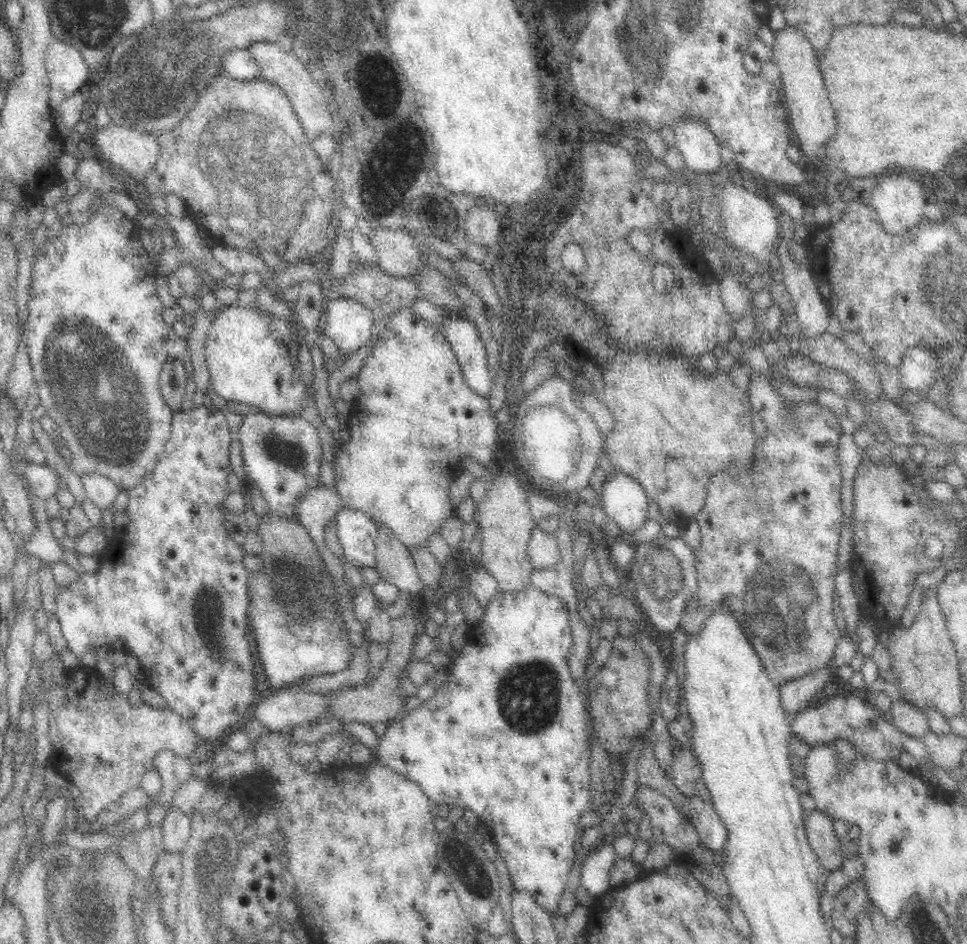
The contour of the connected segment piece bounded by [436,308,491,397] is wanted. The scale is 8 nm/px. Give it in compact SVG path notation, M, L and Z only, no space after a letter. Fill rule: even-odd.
M444 308L442 320L436 326L452 347L466 385L476 394L486 397L490 392L491 375L488 373L485 344L475 322L464 311Z

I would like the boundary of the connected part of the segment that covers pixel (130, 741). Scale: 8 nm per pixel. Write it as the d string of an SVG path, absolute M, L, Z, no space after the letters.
M37 630L37 634L35 634L35 638L33 640L33 654L32 654L32 667L36 669L38 676L38 692L36 693L28 693L26 691L26 685L24 686L24 692L22 692L22 702L20 702L20 710L30 710L31 713L35 711L36 707L40 705L46 707L48 709L48 748L49 754L52 754L52 764L54 764L54 756L56 756L56 777L55 780L63 782L64 784L74 784L78 790L80 790L80 794L82 795L81 806L82 806L82 816L86 822L94 822L100 814L104 813L108 808L111 808L115 802L118 802L126 794L129 790L138 788L141 786L142 778L144 774L148 772L148 770L154 770L155 764L154 759L164 751L173 752L178 756L179 759L191 758L194 750L196 750L196 742L198 742L198 738L196 738L197 733L194 732L194 729L191 728L190 723L182 718L179 714L176 714L173 710L170 710L167 706L148 706L143 701L138 702L137 704L131 704L128 701L128 697L126 694L122 694L117 688L116 685L112 681L112 677L108 671L104 671L98 668L95 665L87 665L81 666L77 668L66 668L63 674L63 678L60 683L54 682L54 677L50 675L49 677L43 678L40 674L42 670L42 666L45 662L52 662L53 658L57 654L57 650L52 646L50 637L48 637L48 632Z

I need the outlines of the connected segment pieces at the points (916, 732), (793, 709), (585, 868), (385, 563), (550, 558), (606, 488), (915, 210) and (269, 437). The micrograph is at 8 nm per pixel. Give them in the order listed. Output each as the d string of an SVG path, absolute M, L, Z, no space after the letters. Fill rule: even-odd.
M907 701L892 702L892 709L886 717L902 734L916 740L923 740L930 731L924 711Z
M831 666L817 670L809 677L802 677L782 683L778 686L780 707L786 716L791 717L806 708L814 696L820 693L829 683L829 675L833 671Z
M611 840L593 852L586 852L580 866L580 886L593 898L611 890L610 871L615 862L616 853Z
M378 525L375 537L376 570L385 586L416 594L424 584L418 576L411 553L385 525Z
M535 526L527 543L527 558L534 569L552 569L560 562L557 540L551 531Z
M616 473L608 476L598 492L599 506L606 517L628 537L637 535L647 520L648 498L641 485L628 476Z
M878 176L878 182L871 188L870 194L872 198L867 206L876 212L882 228L888 234L905 232L926 216L925 191L908 176Z
M248 414L244 416L239 432L250 483L258 483L272 513L294 518L295 505L302 493L319 486L317 480L323 448L316 428L299 415L270 418L266 414Z

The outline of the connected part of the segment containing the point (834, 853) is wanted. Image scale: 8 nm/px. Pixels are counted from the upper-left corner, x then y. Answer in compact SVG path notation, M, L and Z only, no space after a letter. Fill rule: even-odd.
M809 811L804 815L804 834L823 871L836 870L844 859L841 841L832 827L833 819L820 812Z

